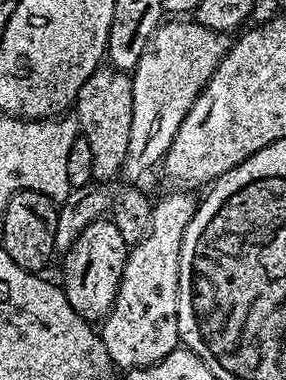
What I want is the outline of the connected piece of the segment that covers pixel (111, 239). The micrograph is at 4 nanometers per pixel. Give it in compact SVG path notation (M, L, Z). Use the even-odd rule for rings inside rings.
M103 218L84 226L80 236L64 254L62 264L62 293L68 298L72 310L76 310L85 320L101 321L110 312L118 287L124 274L128 246L116 230L113 219Z

